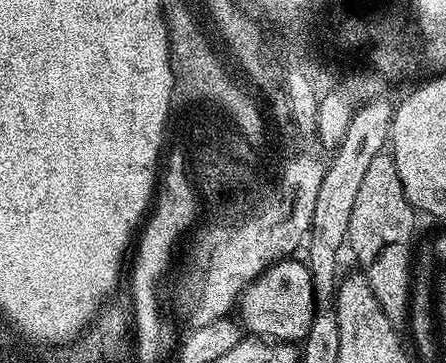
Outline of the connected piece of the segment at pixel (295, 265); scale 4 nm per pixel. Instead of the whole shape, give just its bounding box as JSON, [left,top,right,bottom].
[239,258,315,342]

